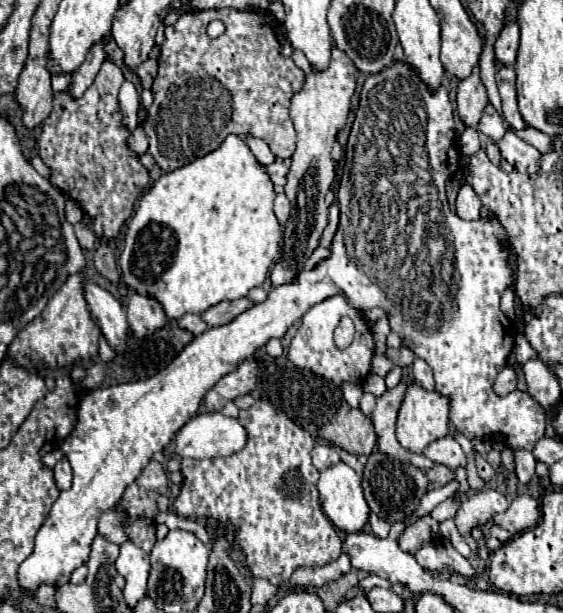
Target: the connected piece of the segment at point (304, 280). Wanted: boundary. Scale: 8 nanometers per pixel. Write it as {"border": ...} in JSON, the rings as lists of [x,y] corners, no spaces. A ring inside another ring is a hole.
{"border":[[[397,60],[393,62],[389,68],[369,76],[361,88],[361,100],[359,100],[359,108],[355,112],[355,120],[353,120],[353,126],[351,126],[351,134],[349,134],[349,142],[347,142],[347,148],[345,148],[345,166],[343,166],[343,176],[341,176],[341,184],[339,184],[339,192],[337,192],[337,200],[339,200],[339,208],[341,208],[341,222],[339,222],[339,228],[333,236],[333,242],[331,242],[331,256],[321,260],[313,270],[301,270],[297,274],[297,280],[291,280],[289,284],[281,284],[277,288],[271,288],[269,296],[265,302],[259,302],[259,304],[253,304],[253,308],[247,308],[241,316],[233,318],[229,324],[223,324],[223,326],[217,326],[217,328],[209,328],[209,332],[203,332],[199,336],[195,336],[177,356],[175,360],[163,368],[161,372],[157,372],[155,376],[147,378],[147,380],[139,380],[139,382],[131,382],[131,384],[117,384],[117,386],[109,386],[109,388],[99,388],[99,390],[93,390],[89,392],[81,402],[79,402],[79,408],[77,408],[77,422],[75,422],[75,428],[71,430],[71,434],[63,440],[61,444],[61,450],[63,454],[67,456],[67,460],[71,462],[71,468],[73,468],[73,486],[67,490],[67,492],[61,492],[61,496],[57,498],[57,502],[53,504],[45,524],[39,528],[37,536],[35,536],[35,548],[33,548],[33,554],[23,560],[23,564],[19,566],[17,570],[17,580],[19,580],[19,586],[29,594],[29,596],[35,596],[37,588],[41,584],[49,584],[49,586],[61,586],[61,584],[67,584],[69,582],[69,576],[75,568],[83,566],[89,558],[89,552],[91,552],[91,542],[93,538],[97,536],[97,520],[101,514],[97,512],[105,512],[109,510],[111,506],[115,506],[125,488],[141,474],[141,470],[149,464],[151,456],[155,452],[161,452],[171,440],[173,436],[177,434],[177,430],[193,416],[193,412],[197,412],[205,392],[225,374],[233,372],[243,360],[247,360],[249,356],[253,356],[255,350],[259,350],[261,346],[265,346],[267,340],[271,338],[283,338],[285,332],[297,322],[303,318],[303,314],[323,302],[325,298],[329,296],[343,296],[349,300],[349,304],[353,308],[357,308],[359,312],[365,312],[373,306],[381,306],[385,308],[387,312],[387,318],[391,322],[391,330],[397,332],[403,340],[403,344],[407,348],[411,348],[419,358],[423,358],[431,368],[433,368],[433,374],[435,374],[435,390],[449,396],[451,398],[451,422],[455,424],[457,432],[465,434],[467,438],[483,438],[483,440],[489,440],[497,434],[501,434],[501,438],[505,440],[505,444],[511,448],[511,450],[517,450],[517,448],[525,448],[525,450],[533,450],[537,440],[543,438],[545,434],[545,408],[533,400],[527,392],[521,392],[521,390],[515,390],[511,392],[509,396],[497,396],[493,392],[493,382],[497,378],[497,372],[503,370],[505,366],[505,360],[509,358],[511,350],[513,350],[513,334],[511,332],[511,322],[509,318],[501,312],[499,308],[499,300],[501,300],[501,294],[505,292],[505,288],[509,288],[513,284],[513,264],[511,260],[515,258],[515,252],[513,252],[513,246],[509,242],[509,236],[505,232],[505,228],[499,224],[499,220],[483,210],[483,214],[477,218],[477,220],[461,220],[457,214],[451,214],[449,210],[449,204],[447,204],[447,196],[445,196],[445,184],[449,182],[449,176],[455,174],[459,166],[459,150],[457,150],[457,134],[455,134],[455,122],[453,122],[453,106],[451,106],[451,100],[449,100],[449,90],[445,86],[437,88],[437,92],[429,92],[427,84],[417,76],[415,68],[411,64],[407,64],[405,60]],[[415,220],[423,220],[423,226],[415,228],[413,230],[413,222]]]}

